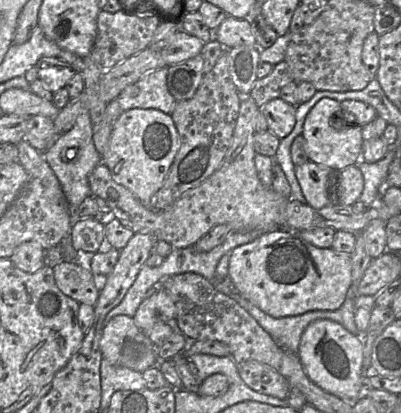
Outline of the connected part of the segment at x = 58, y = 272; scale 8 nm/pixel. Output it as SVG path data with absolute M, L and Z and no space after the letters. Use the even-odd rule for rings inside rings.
M80 257L80 262L60 262L53 267L58 288L80 304L95 306L100 291L94 275Z

